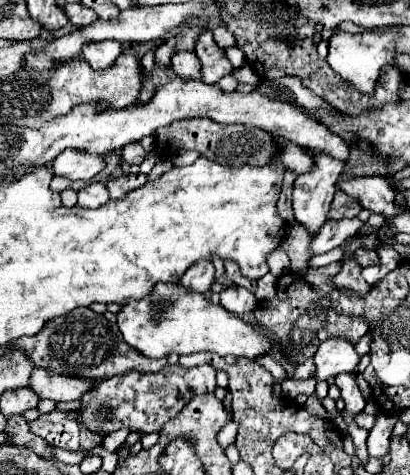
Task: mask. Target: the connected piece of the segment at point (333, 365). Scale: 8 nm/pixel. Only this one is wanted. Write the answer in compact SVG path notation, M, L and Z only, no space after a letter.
M347 337L327 339L315 353L315 379L321 381L339 373L353 373L353 369L359 365L359 359L361 355L355 351L355 343L351 343Z

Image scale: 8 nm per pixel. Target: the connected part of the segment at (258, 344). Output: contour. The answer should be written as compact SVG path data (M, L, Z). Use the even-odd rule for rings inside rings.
M159 283L153 293L151 301L145 299L129 299L121 313L117 315L117 325L123 335L123 339L141 351L145 357L159 359L169 353L189 355L197 351L213 351L221 357L235 355L235 357L247 357L247 359L259 359L271 353L271 339L251 323L243 321L241 317L229 313L223 305L213 305L209 299L205 299L201 293L189 293L187 289L181 289L181 283ZM159 301L171 301L163 309L163 313L153 319L151 307Z

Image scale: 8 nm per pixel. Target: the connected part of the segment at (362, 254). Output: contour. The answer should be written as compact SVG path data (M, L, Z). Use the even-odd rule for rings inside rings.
M359 249L355 253L355 261L363 267L369 267L369 265L377 265L379 263L379 255L377 251L367 251L367 249Z

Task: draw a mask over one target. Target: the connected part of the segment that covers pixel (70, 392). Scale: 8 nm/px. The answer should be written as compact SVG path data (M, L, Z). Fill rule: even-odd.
M35 369L29 385L41 399L53 399L53 401L81 399L89 389L97 387L93 385L93 381L81 381L81 377L65 377L59 373L49 373L49 369Z

